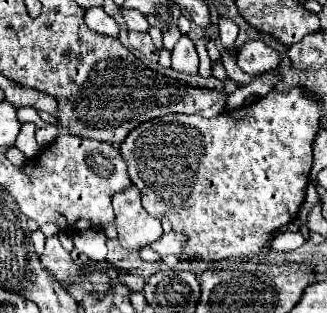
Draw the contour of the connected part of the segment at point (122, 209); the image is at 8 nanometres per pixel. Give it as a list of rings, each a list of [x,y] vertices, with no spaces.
[[[134,184],[112,196],[112,206],[116,214],[118,240],[126,250],[144,248],[162,236],[162,226],[158,218],[152,218],[140,204],[140,192]]]

